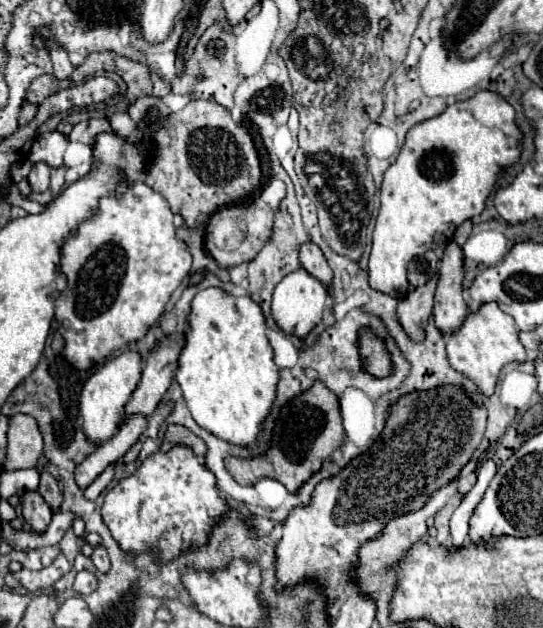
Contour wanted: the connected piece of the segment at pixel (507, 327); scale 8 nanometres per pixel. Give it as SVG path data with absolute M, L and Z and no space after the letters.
M494 301L484 303L476 313L470 311L466 315L462 327L450 333L446 343L446 353L448 353L450 365L456 371L462 371L464 375L468 375L484 395L494 393L496 377L506 363L526 361L526 349L518 339L516 323Z

